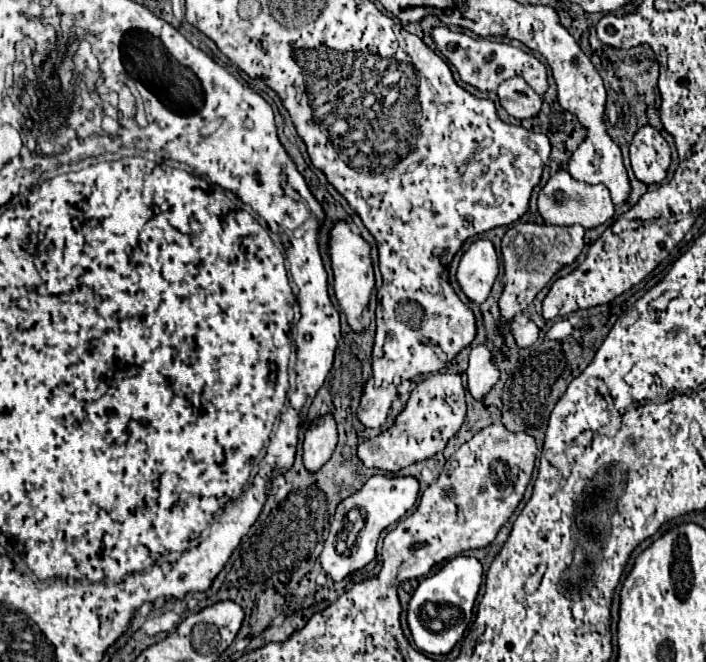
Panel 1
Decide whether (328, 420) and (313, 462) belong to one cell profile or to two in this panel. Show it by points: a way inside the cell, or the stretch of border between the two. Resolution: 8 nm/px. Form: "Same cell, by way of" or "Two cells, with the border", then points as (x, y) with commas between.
Same cell, by way of (315, 441)

